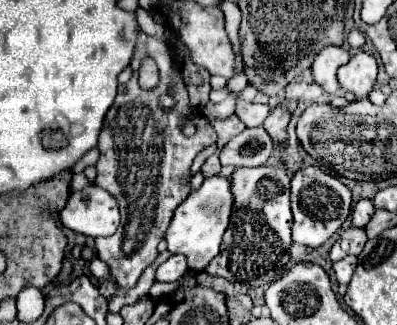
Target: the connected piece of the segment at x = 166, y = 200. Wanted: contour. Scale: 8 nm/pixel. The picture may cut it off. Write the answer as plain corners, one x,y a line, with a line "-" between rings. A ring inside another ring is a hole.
140,32
136,42
136,52
132,58
132,80
128,84
118,86
118,96
114,100
114,106
108,110
104,118
104,126
98,138
98,150
100,160
96,166
96,186
108,190
120,204
120,228
116,234
108,238
96,238
96,254
100,260
104,260
112,270
110,282
100,282
100,292
106,296
106,300
114,294
114,282
120,286
134,286
144,272
146,266
150,266
158,256
158,242
166,234
166,228
170,224
170,218
174,214
174,208
190,194
190,166
192,160
200,150
204,150
210,144
216,144
216,132
210,126
210,122
204,116
196,116
194,124
198,126
196,136
186,138
182,134
182,118
190,116
188,106
188,92
186,84
182,80
182,74
178,72
172,48
152,38
144,32
-
144,58
152,58
158,64
160,82
152,90
144,90
138,86
138,68
-
164,92
174,92
175,105
170,111
165,111
158,104
158,96
-
120,134
132,134
132,142
128,144
126,152
120,154

